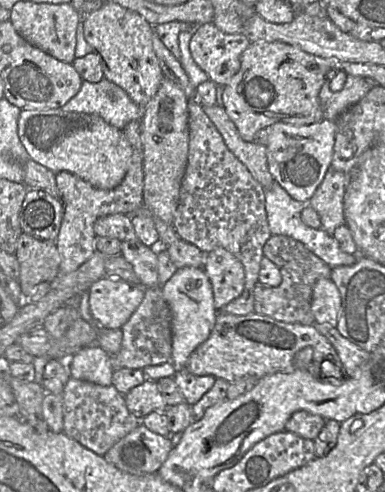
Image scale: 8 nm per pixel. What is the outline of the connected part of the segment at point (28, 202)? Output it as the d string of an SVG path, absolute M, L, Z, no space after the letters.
M40 189L27 190L19 213L23 233L41 240L55 241L62 219L63 204L59 198Z

